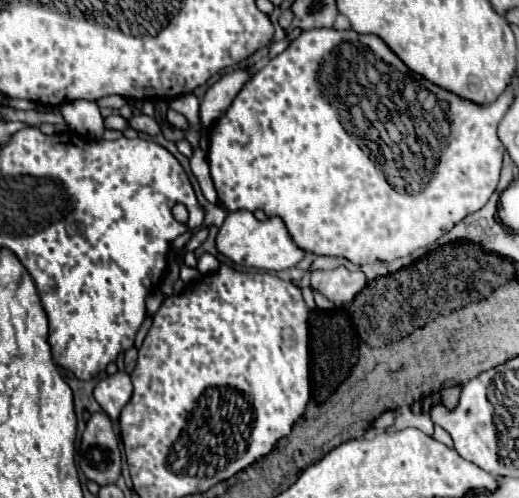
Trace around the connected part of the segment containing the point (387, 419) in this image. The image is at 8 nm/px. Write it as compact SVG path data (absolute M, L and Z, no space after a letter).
M384 412L376 422L374 422L374 430L390 430L390 426L394 424L394 418L396 418L398 412Z

